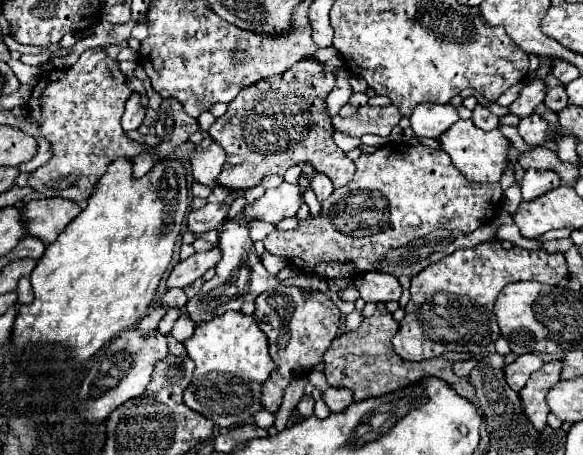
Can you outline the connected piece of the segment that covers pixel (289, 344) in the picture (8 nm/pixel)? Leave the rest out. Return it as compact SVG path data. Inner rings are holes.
M279 285L273 291L267 291L255 299L255 313L261 331L269 339L269 355L275 361L275 371L263 385L261 391L261 407L277 413L283 403L285 387L295 379L307 375L319 361L323 361L323 353L329 349L331 341L337 337L341 311L335 303L317 291L305 291L297 287Z

